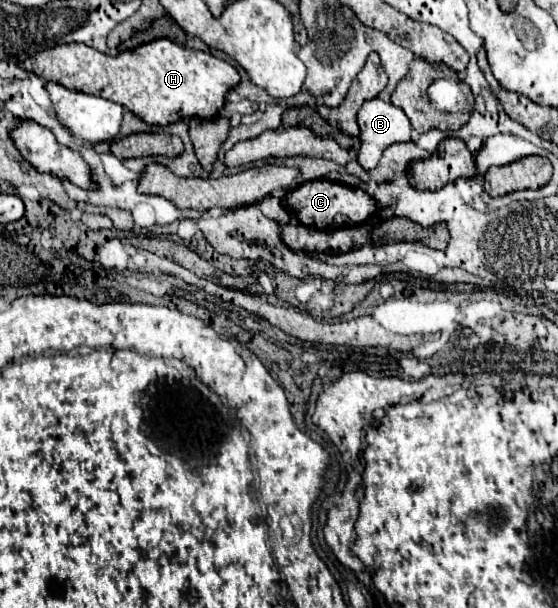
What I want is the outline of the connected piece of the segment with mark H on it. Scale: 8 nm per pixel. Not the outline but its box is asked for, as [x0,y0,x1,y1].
[20,39,240,125]

